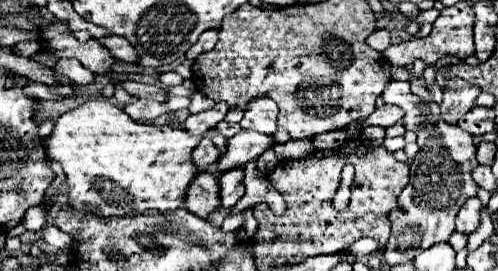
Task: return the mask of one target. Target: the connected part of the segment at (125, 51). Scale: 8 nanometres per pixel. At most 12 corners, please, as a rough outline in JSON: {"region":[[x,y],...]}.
{"region":[[107,34],[101,46],[123,62],[137,60],[135,50],[125,38]]}

